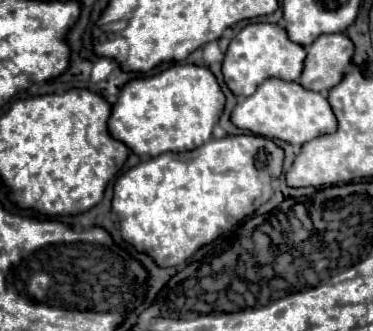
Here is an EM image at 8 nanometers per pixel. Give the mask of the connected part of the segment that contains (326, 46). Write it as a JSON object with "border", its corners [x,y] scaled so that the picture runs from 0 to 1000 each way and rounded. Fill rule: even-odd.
{"border":[[[922,100],[858,106],[831,142],[804,233],[804,257],[831,275],[874,281],[901,263],[949,166],[949,130]]]}

